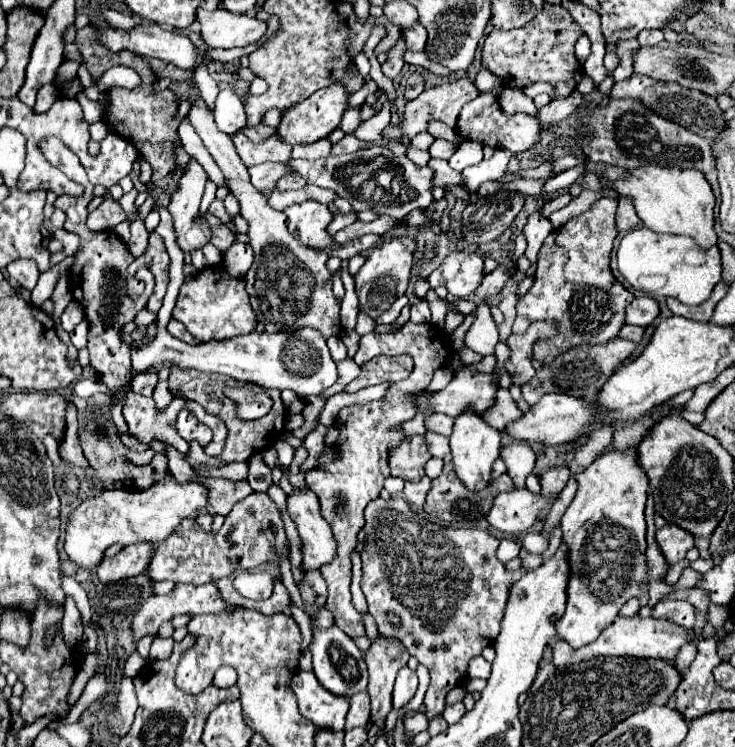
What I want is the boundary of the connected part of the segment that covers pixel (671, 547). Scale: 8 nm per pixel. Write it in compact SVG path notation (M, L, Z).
M665 525L663 529L659 529L655 533L657 543L661 553L665 553L665 561L669 561L669 565L675 565L677 561L681 561L685 557L685 553L693 547L693 535L689 535L687 531L675 527L675 525Z

